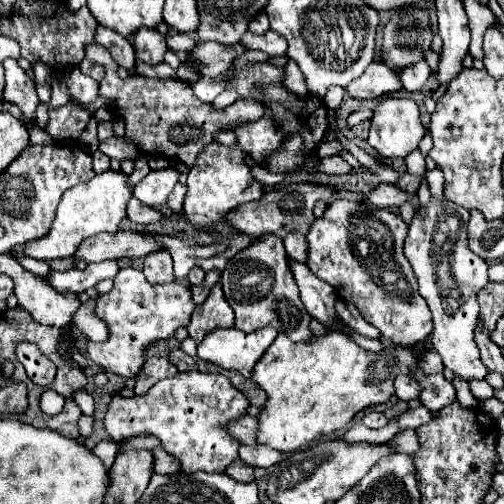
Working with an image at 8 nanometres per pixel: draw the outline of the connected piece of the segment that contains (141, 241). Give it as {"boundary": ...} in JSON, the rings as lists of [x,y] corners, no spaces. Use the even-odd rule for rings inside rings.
{"boundary":[[[114,232],[114,234],[98,234],[86,238],[72,256],[72,262],[104,262],[104,260],[120,260],[120,258],[140,258],[150,252],[160,250],[156,240],[142,236],[138,232]]]}

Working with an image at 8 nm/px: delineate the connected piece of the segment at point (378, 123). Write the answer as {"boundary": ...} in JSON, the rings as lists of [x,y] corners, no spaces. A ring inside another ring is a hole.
{"boundary":[[[386,98],[374,108],[374,116],[370,118],[370,136],[368,144],[382,156],[390,160],[402,160],[406,158],[422,140],[424,126],[420,122],[420,110],[414,100],[396,100]]]}

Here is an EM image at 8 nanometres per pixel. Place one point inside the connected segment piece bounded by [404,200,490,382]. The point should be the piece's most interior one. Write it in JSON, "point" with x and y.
{"point":[438,232]}

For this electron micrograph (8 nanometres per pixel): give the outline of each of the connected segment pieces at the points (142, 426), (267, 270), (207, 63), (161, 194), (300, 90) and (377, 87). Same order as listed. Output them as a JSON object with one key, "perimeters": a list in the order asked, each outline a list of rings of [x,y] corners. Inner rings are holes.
{"perimeters":[[[[196,370],[178,372],[154,384],[144,396],[134,394],[128,398],[120,392],[112,392],[104,428],[116,444],[142,434],[156,436],[162,448],[180,462],[186,474],[198,470],[224,472],[228,464],[238,458],[238,448],[242,446],[228,428],[232,422],[246,416],[248,406],[248,398],[222,374],[202,374]]],[[[260,236],[258,240],[254,240],[254,244],[232,256],[222,270],[220,286],[226,300],[234,308],[234,326],[238,330],[254,332],[258,328],[272,326],[294,342],[302,342],[312,336],[308,328],[310,314],[306,312],[306,308],[302,308],[298,286],[294,284],[294,276],[290,276],[290,268],[286,264],[286,250],[282,248],[282,240],[278,236]]],[[[198,42],[194,46],[194,58],[196,58],[196,62],[200,62],[202,74],[206,74],[206,76],[224,74],[232,66],[232,60],[242,52],[244,52],[244,48],[240,44],[222,46],[222,44],[214,44],[214,42]]],[[[162,168],[162,170],[152,170],[150,174],[146,174],[134,188],[134,196],[148,204],[148,206],[160,206],[166,202],[168,194],[172,192],[172,188],[178,182],[180,172],[174,168]]],[[[288,60],[284,66],[284,80],[282,82],[288,88],[288,92],[294,92],[300,98],[306,96],[306,84],[302,80],[302,72],[298,72],[298,66],[292,60]]],[[[380,60],[380,62],[372,62],[368,66],[368,70],[358,78],[352,80],[344,90],[350,98],[360,98],[360,100],[376,100],[388,92],[400,90],[400,82],[394,76],[394,72],[390,72],[390,68]]]]}

